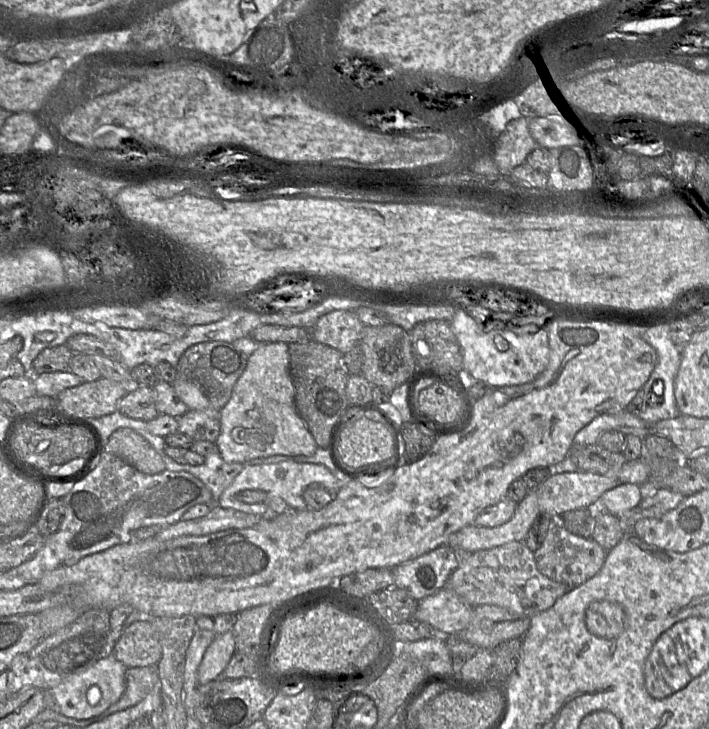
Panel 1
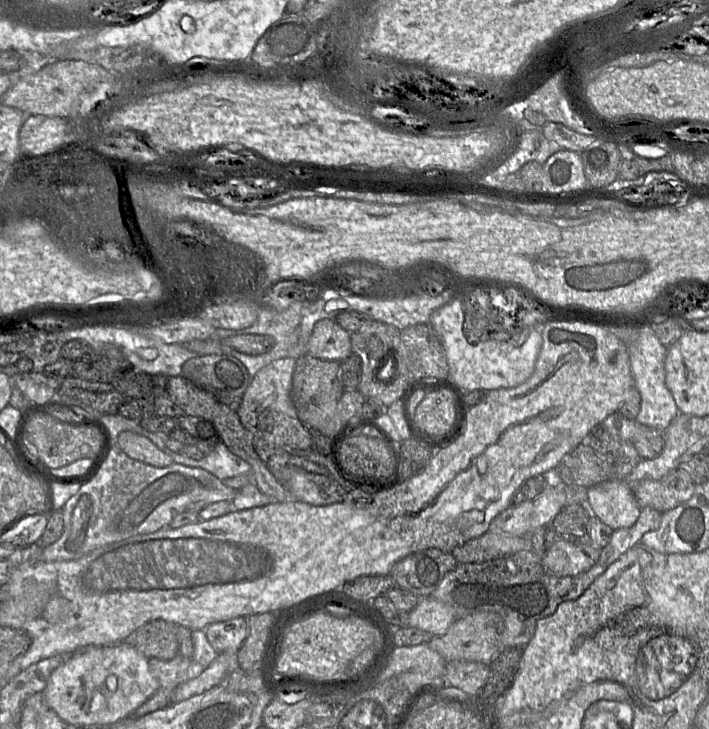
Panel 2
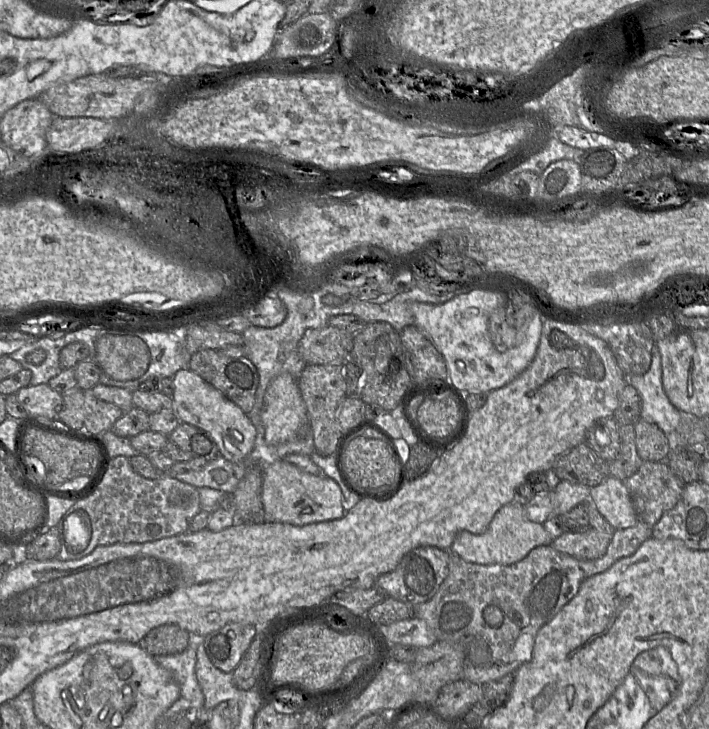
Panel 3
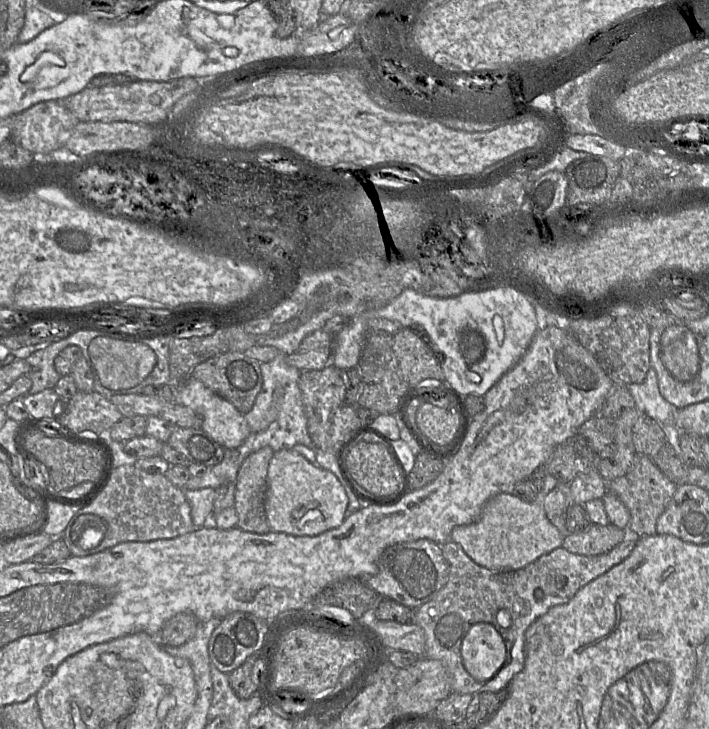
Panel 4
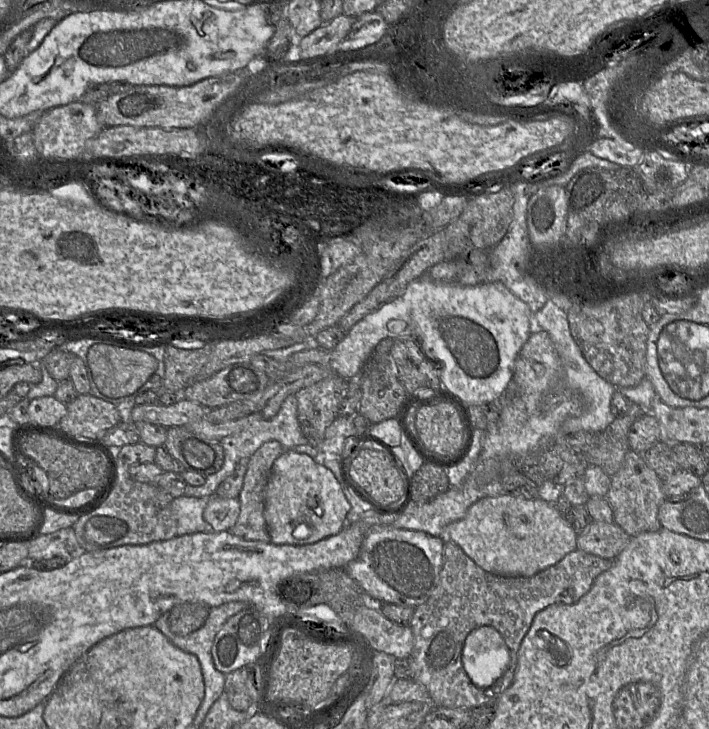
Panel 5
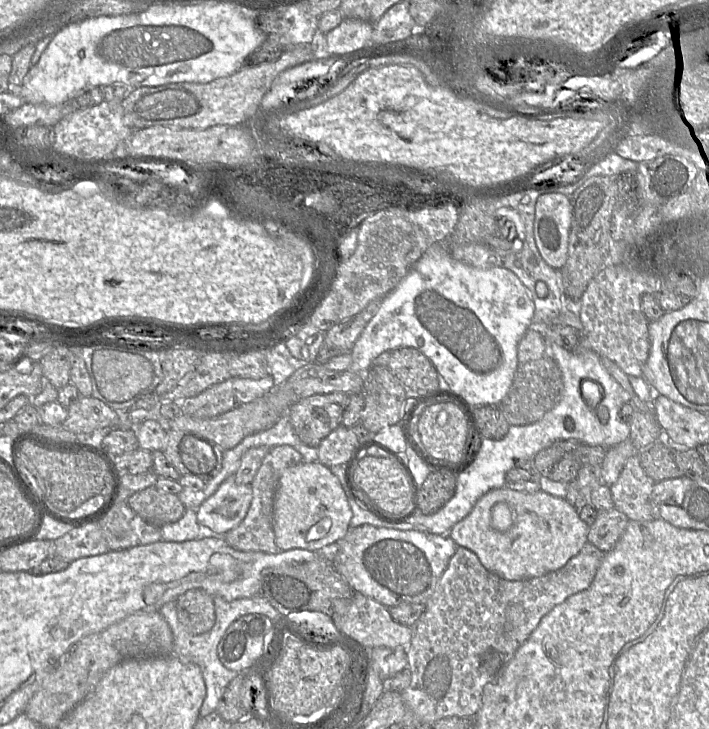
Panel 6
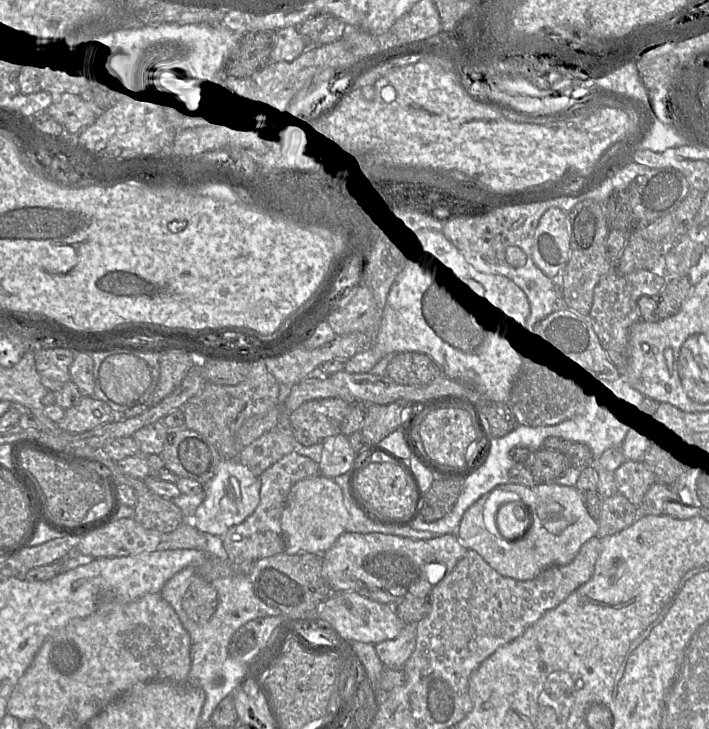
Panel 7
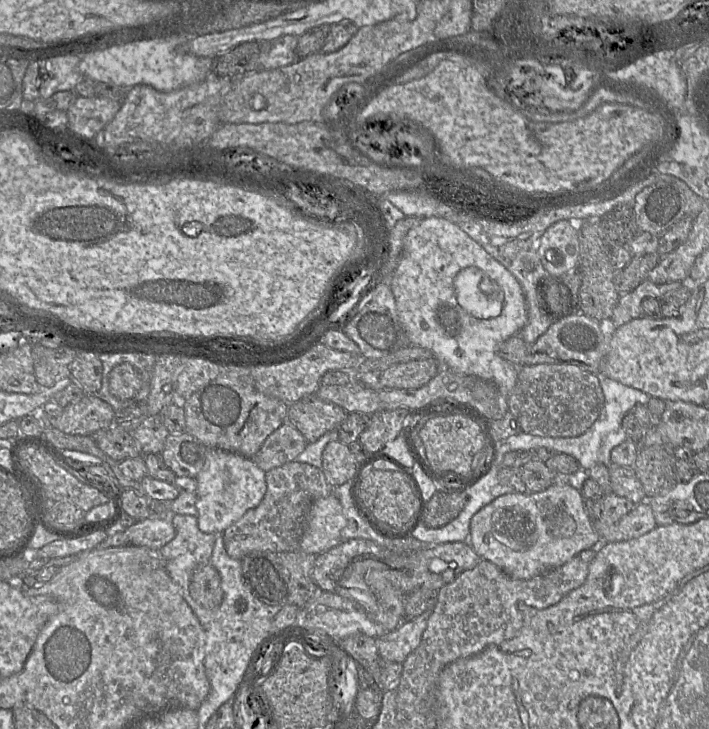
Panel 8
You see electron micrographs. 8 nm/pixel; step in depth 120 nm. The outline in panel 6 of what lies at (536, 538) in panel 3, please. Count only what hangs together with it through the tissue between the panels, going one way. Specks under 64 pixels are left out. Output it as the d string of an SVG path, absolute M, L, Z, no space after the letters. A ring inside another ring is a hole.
M504 486L483 495L471 512L451 528L448 536L458 547L467 548L476 554L488 571L506 580L524 580L539 577L563 567L588 542L589 527L580 519L578 510L565 498L556 497L543 491L527 493ZM499 503L506 503L513 513L513 525L504 532L497 531L492 527L492 509Z

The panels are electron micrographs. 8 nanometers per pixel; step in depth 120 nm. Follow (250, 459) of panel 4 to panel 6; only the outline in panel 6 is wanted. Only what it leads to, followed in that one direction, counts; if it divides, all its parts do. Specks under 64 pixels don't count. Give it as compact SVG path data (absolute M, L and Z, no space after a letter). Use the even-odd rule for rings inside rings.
M279 445L270 449L250 483L253 497L247 515L236 528L224 535L224 539L230 547L238 551L255 551L268 554L276 554L281 551L276 545L274 534L275 494L283 472L301 462L304 462L303 456L290 445Z

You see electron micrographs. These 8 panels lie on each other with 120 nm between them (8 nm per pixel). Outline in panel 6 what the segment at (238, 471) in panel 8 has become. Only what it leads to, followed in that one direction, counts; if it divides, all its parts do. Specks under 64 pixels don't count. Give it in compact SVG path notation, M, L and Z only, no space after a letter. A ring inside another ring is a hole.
M229 476L197 509L200 525L218 534L226 534L245 518L252 501L250 484L238 484Z

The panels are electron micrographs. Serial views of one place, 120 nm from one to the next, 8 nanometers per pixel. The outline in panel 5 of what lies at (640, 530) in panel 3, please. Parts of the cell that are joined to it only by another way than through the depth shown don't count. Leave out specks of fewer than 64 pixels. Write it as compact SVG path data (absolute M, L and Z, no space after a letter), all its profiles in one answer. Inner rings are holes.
M446 541L439 583L432 596L423 605L415 609L410 622L414 634L414 647L408 658L412 669L412 679L427 689L435 707L472 710L484 704L493 703L495 698L511 686L516 668L507 665L502 676L491 687L477 687L470 680L462 662L462 651L467 636L478 627L494 627L507 644L509 660L510 655L518 656L521 642L538 612L553 604L577 603L591 589L595 579L601 573L607 571L613 565L613 562L613 559L605 559L577 549L534 576L500 576L484 571L459 546L451 541Z

